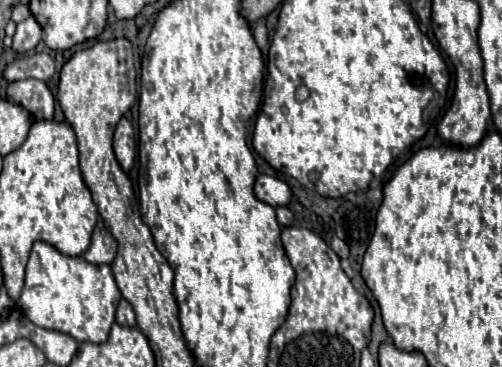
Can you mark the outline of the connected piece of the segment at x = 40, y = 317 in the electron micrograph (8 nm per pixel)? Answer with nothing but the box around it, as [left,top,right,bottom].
[18,242,122,344]

